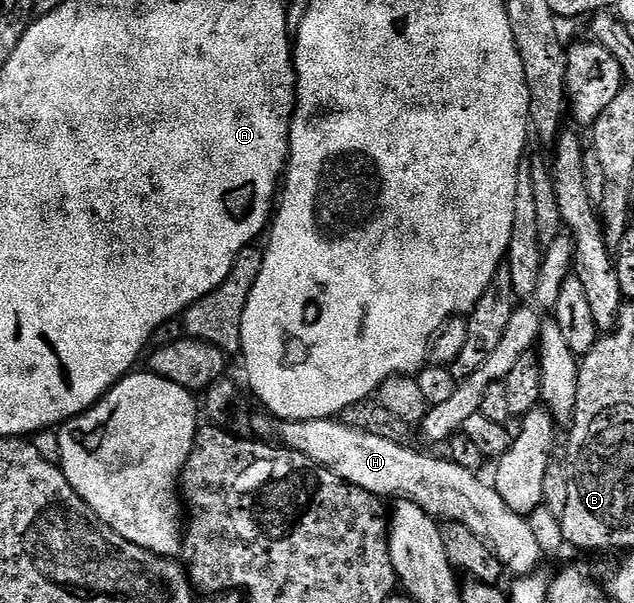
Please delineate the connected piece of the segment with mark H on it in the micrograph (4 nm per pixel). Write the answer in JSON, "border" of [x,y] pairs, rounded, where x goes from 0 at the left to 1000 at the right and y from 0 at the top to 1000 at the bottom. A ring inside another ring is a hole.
{"border":[[[431,690],[407,692],[401,698],[401,711],[409,726],[426,728],[434,718],[440,725],[450,743],[465,750],[478,751],[492,768],[524,781],[536,794],[543,794],[550,804],[568,808],[574,814],[588,818],[593,824],[604,828],[642,828],[656,834],[662,842],[677,851],[686,861],[702,861],[703,864],[722,864],[738,881],[744,881],[757,894],[763,894],[767,902],[779,912],[779,919],[792,929],[793,939],[804,944],[811,954],[836,954],[853,934],[858,924],[858,912],[852,900],[845,900],[845,887],[839,887],[839,874],[828,856],[815,852],[795,834],[789,821],[779,811],[771,796],[759,798],[756,786],[744,779],[719,769],[702,756],[683,758],[678,751],[664,751],[659,745],[645,745],[640,738],[632,738],[621,725],[601,725],[591,718],[580,718],[574,711],[557,711],[539,703],[533,695],[516,695],[511,698],[448,698],[434,697]]]}

